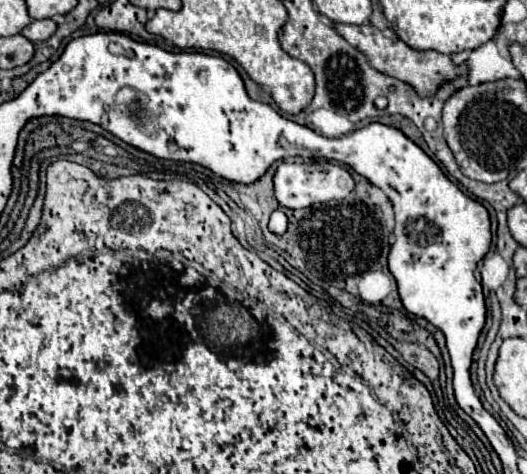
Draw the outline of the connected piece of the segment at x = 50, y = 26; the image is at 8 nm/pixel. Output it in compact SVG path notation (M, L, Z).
M40 19L40 21L32 21L30 27L26 27L22 31L22 35L26 39L30 39L32 43L38 43L38 41L46 41L46 37L52 37L54 29L58 29L56 21L52 21L52 19Z

